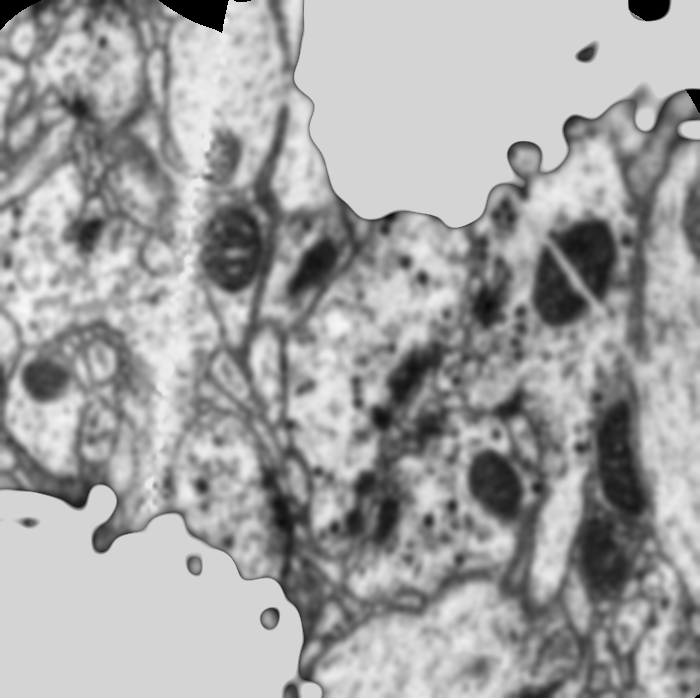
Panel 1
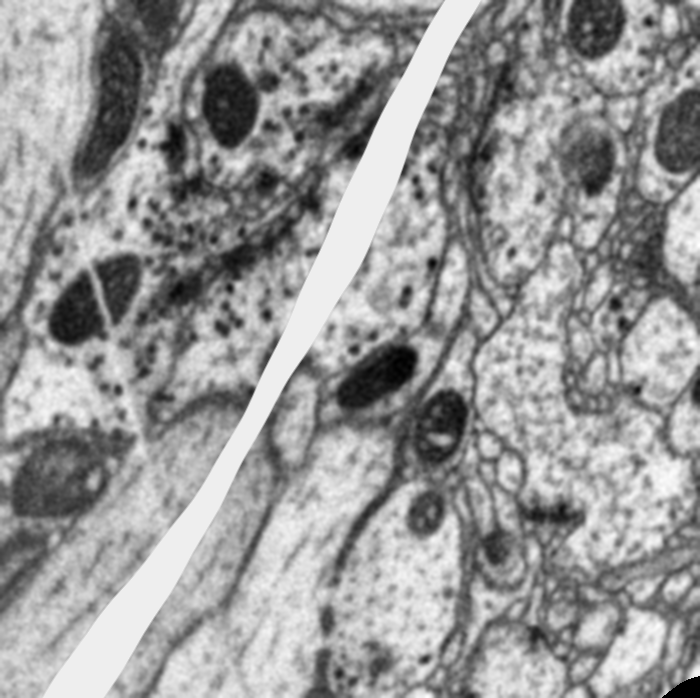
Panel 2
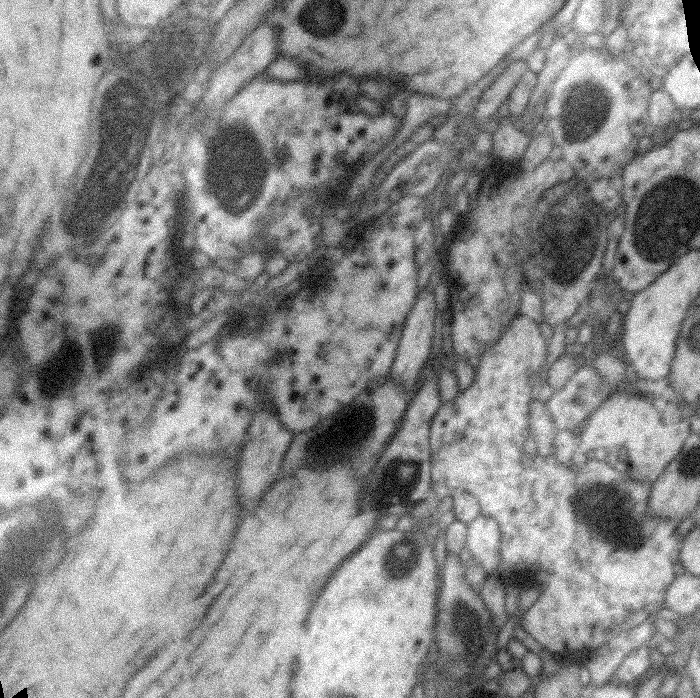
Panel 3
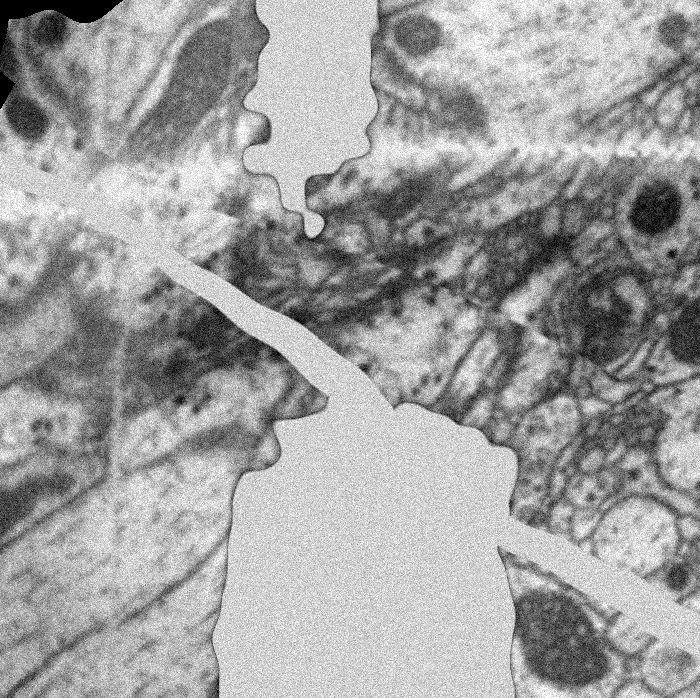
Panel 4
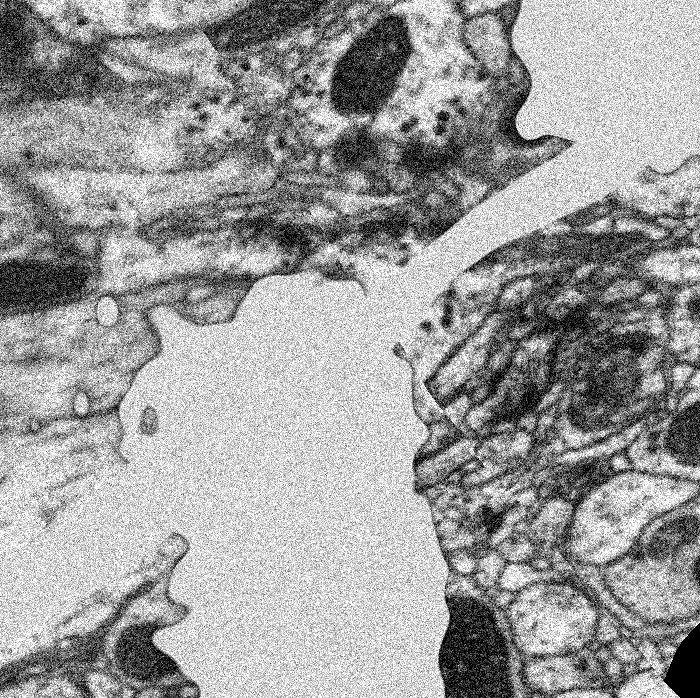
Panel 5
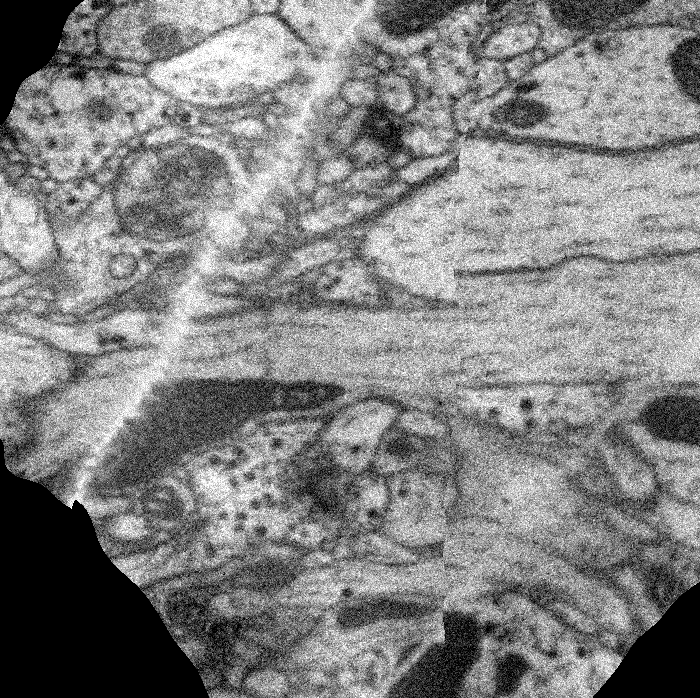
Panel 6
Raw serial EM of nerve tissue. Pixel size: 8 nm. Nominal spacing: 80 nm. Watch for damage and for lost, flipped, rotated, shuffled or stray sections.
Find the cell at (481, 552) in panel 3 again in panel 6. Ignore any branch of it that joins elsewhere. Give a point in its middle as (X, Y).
(508, 39)

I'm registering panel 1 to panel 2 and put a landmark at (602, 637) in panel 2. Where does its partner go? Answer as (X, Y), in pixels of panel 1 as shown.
(13, 123)

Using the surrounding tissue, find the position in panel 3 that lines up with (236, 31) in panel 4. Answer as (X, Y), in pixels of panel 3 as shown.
(152, 67)

